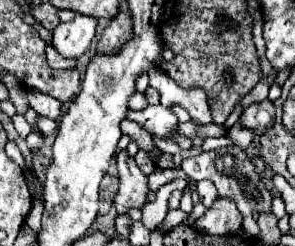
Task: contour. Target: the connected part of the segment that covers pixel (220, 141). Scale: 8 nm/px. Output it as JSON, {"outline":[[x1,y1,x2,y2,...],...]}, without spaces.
{"outline":[[221,136,221,138,205,138,205,142,203,142,201,150,203,150,203,152,209,152,209,150,215,150,231,145,232,142,229,142,229,138,227,138,227,136]]}

